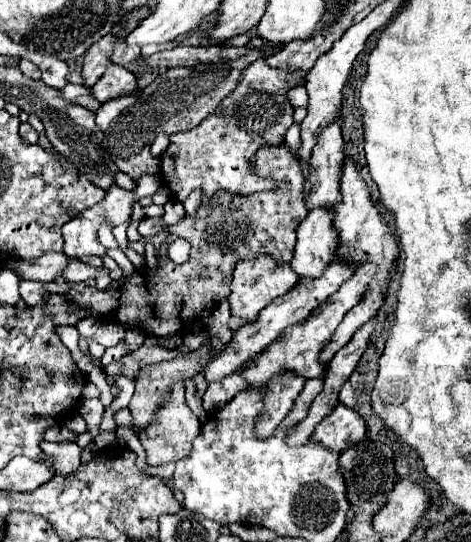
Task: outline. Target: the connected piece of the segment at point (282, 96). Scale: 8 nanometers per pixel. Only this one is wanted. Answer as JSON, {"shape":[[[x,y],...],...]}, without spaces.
{"shape":[[[257,59],[245,67],[241,75],[243,79],[209,117],[197,127],[169,137],[171,145],[161,155],[161,179],[179,203],[185,203],[195,189],[203,191],[201,201],[205,203],[211,203],[213,195],[221,189],[231,195],[277,189],[273,177],[259,177],[251,159],[265,145],[283,145],[285,133],[293,123],[293,105],[289,103],[287,93],[305,83],[305,71],[269,67],[263,59]]]}

